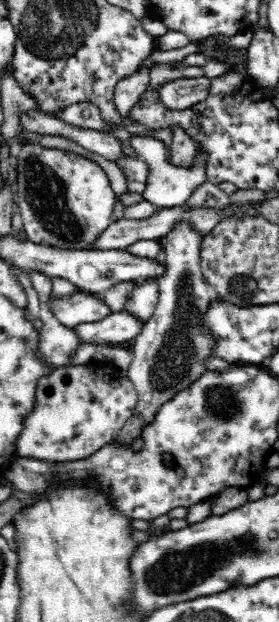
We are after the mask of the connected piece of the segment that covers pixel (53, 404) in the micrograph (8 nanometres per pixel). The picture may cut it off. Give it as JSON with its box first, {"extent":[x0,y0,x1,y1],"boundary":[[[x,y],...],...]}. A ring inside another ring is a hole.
{"extent":[16,364,137,463],"boundary":[[[111,364],[61,366],[36,383],[35,402],[24,418],[16,453],[39,461],[63,463],[91,456],[115,441],[119,430],[135,413],[137,389],[127,374]]]}

